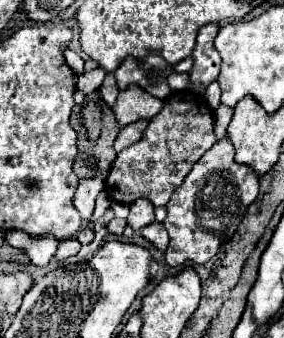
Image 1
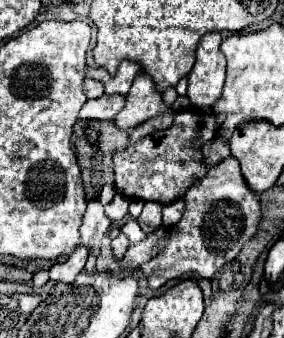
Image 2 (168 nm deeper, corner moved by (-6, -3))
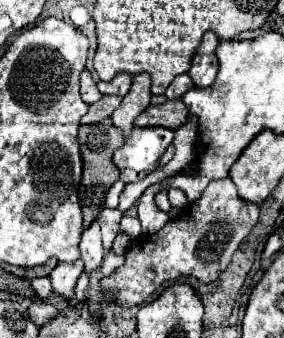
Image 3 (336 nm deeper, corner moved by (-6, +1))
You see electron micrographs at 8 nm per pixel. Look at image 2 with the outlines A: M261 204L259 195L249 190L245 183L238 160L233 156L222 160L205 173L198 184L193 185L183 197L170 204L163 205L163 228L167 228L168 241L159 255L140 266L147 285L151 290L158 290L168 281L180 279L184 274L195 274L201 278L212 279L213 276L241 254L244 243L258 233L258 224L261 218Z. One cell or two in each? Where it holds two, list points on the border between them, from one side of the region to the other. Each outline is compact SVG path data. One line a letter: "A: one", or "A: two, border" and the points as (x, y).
A: two, border (183, 196), (185, 206), (182, 215), (174, 225), (167, 229)

